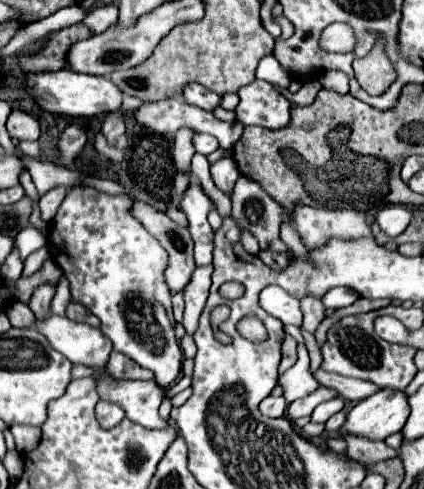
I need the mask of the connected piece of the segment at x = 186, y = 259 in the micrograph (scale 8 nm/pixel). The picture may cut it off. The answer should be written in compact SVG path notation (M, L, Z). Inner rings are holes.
M133 202L131 214L153 234L169 254L169 264L165 268L165 282L173 290L183 290L191 280L193 270L193 240L187 228L173 222L165 212L155 210L145 202Z

